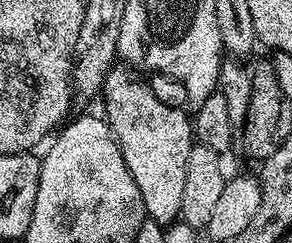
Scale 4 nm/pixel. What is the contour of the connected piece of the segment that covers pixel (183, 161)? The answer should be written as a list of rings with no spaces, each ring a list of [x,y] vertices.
[[[112,68],[103,84],[102,112],[125,159],[125,167],[129,167],[133,175],[137,191],[141,191],[144,214],[166,227],[181,211],[185,167],[189,167],[189,151],[193,144],[193,121],[177,106],[166,105],[145,82],[134,77],[136,74],[130,68],[119,68]]]

